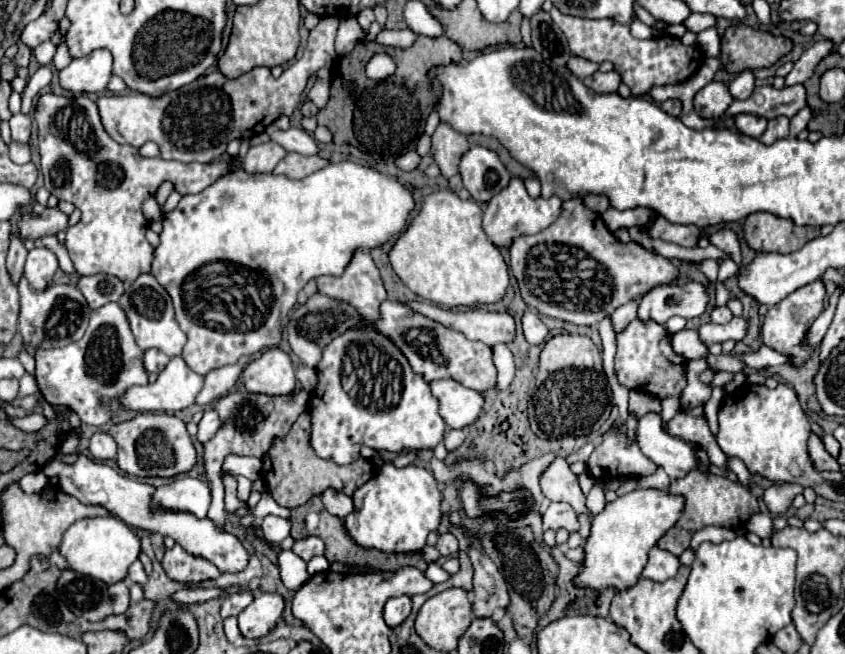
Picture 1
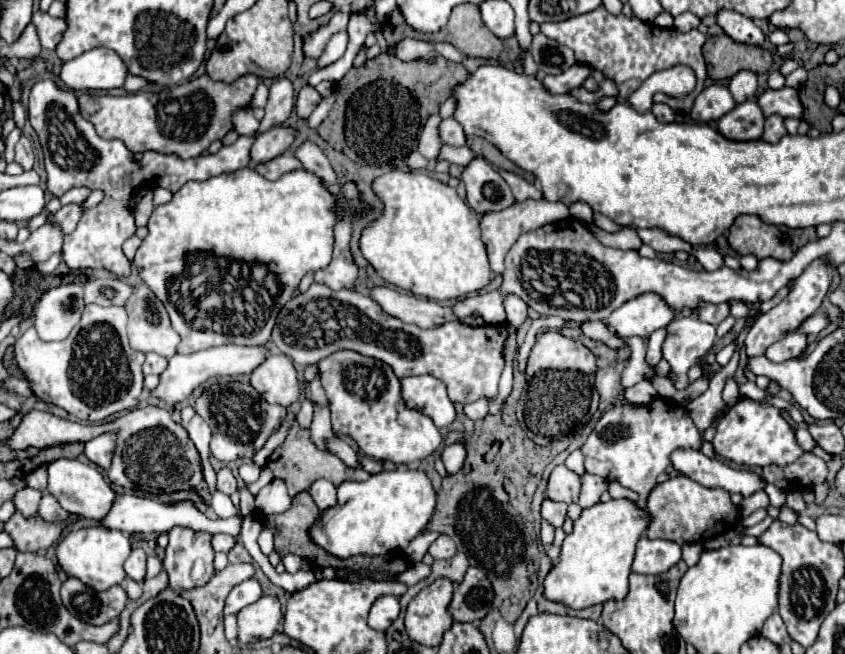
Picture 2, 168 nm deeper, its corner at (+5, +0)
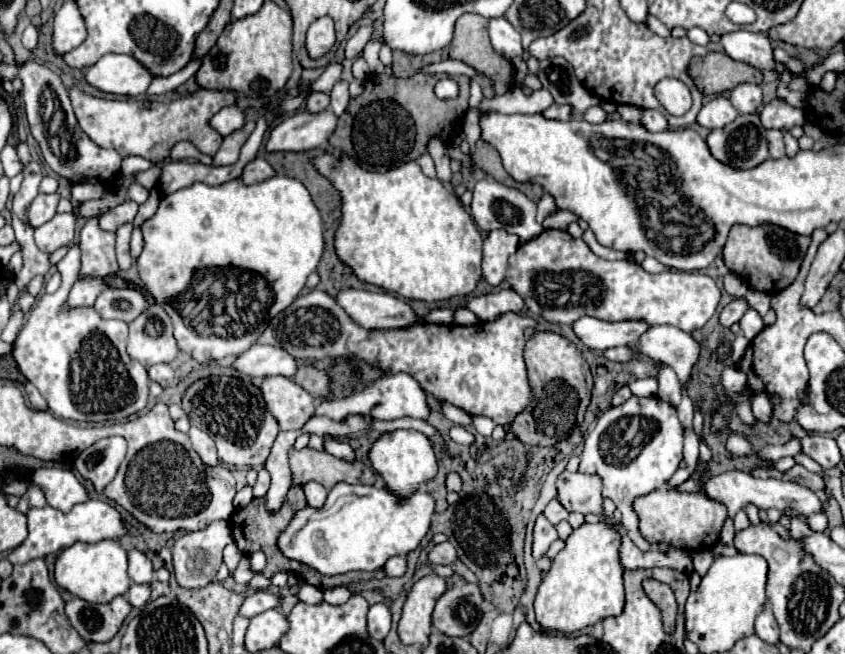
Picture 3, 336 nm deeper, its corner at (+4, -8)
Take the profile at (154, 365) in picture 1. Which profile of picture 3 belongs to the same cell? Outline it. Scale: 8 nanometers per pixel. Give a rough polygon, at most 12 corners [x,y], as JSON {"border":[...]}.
{"border":[[169,364],[149,368],[149,378],[165,388],[175,382]]}

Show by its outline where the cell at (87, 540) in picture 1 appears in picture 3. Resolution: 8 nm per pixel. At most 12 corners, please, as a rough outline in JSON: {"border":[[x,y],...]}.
{"border":[[117,540],[75,542],[57,556],[55,582],[107,604],[131,586]]}

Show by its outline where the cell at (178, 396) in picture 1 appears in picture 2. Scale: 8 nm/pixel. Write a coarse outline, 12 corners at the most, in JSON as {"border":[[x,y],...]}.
{"border":[[262,346],[174,354],[150,394],[186,402],[210,378],[250,374]]}

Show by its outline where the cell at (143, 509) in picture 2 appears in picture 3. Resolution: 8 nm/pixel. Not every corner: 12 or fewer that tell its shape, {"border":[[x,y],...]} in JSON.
{"border":[[87,500],[63,514],[27,512],[27,538],[9,560],[25,564],[75,542],[121,538],[115,508]]}

